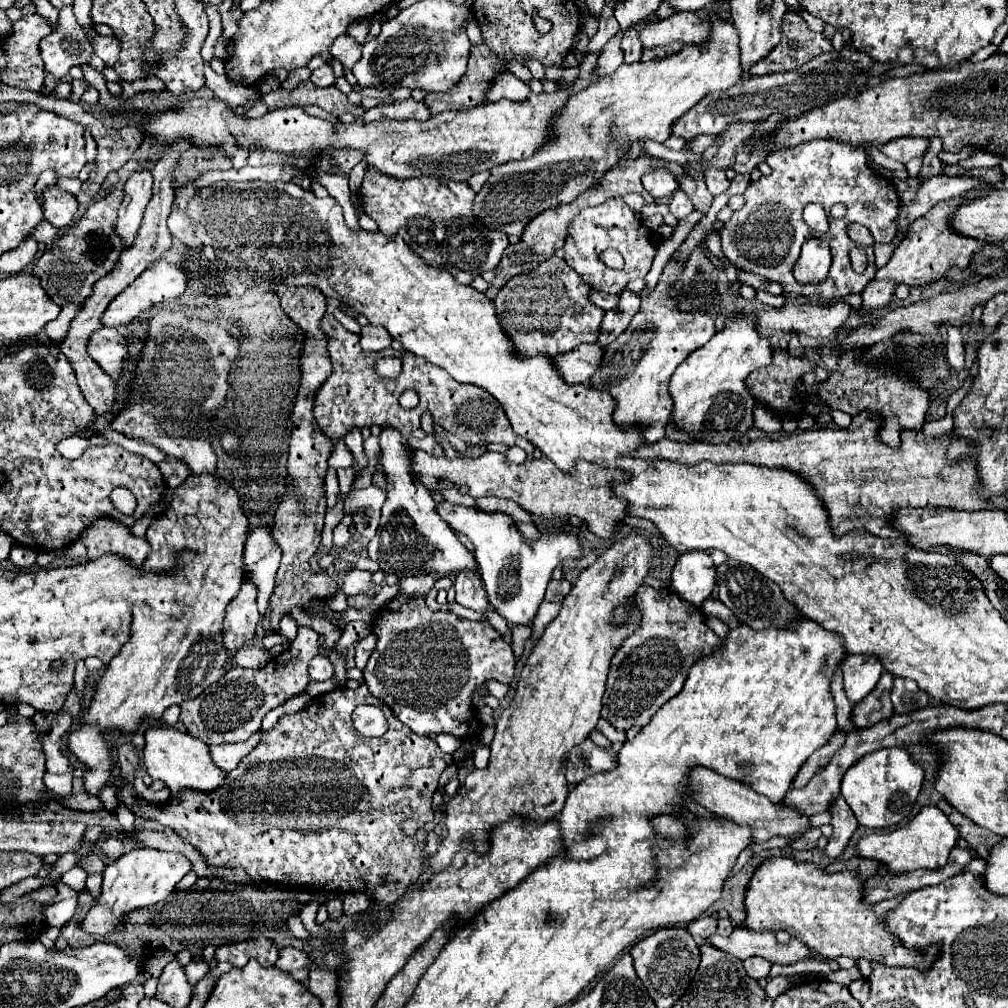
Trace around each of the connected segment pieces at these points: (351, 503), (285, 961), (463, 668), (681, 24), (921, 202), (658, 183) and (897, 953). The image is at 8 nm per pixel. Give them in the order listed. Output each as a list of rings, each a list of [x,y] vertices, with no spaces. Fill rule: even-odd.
[[[370,485],[364,489],[352,487],[346,493],[346,497],[342,497],[344,515],[352,517],[352,523],[360,535],[372,539],[378,529],[380,509],[382,509],[384,501],[386,501],[386,491],[376,485]]]
[[[284,947],[284,949],[280,949],[280,957],[276,961],[276,967],[286,971],[286,973],[290,971],[290,975],[296,981],[304,983],[304,981],[308,981],[308,971],[306,971],[308,961],[310,959],[308,959],[308,955],[304,951],[298,951],[294,947]]]
[[[396,597],[374,619],[372,631],[378,635],[376,649],[364,669],[364,681],[374,697],[384,701],[392,713],[418,735],[452,733],[456,737],[472,737],[480,729],[478,715],[472,709],[472,691],[486,679],[510,683],[514,677],[516,657],[512,647],[500,637],[500,633],[484,621],[458,619],[452,613],[430,611],[422,597]]]
[[[674,13],[662,21],[646,23],[640,31],[640,41],[644,47],[668,45],[674,41],[684,41],[690,45],[702,43],[708,39],[710,27],[696,13]]]
[[[934,177],[934,179],[928,179],[926,183],[920,185],[920,189],[916,191],[916,197],[906,203],[906,205],[900,205],[900,211],[898,211],[898,233],[906,235],[908,233],[908,225],[926,215],[930,211],[930,207],[934,207],[936,203],[940,201],[946,201],[950,197],[958,197],[966,191],[970,191],[972,187],[978,187],[980,181],[978,179],[970,179],[970,177]]]
[[[656,169],[656,171],[648,173],[648,175],[644,175],[642,177],[642,185],[654,199],[672,195],[678,189],[676,177],[670,175],[668,171],[664,171],[664,169]]]
[[[788,857],[766,859],[756,867],[746,887],[746,927],[754,931],[788,931],[824,959],[846,955],[894,967],[930,967],[938,947],[930,947],[926,953],[902,947],[902,943],[884,929],[884,921],[874,915],[872,907],[862,903],[862,883],[864,881],[852,873],[828,875],[826,869],[816,863],[800,863]]]

